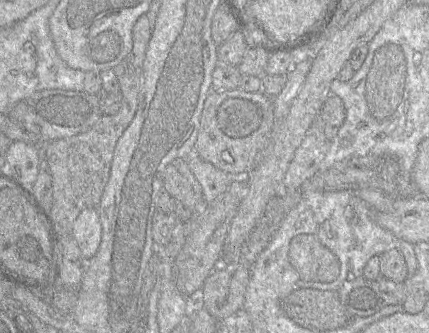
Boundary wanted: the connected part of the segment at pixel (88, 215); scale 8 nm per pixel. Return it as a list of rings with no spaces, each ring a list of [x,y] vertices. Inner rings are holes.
[[[83,209],[73,225],[73,238],[76,240],[83,258],[92,258],[99,249],[102,237],[102,225],[98,209]]]

